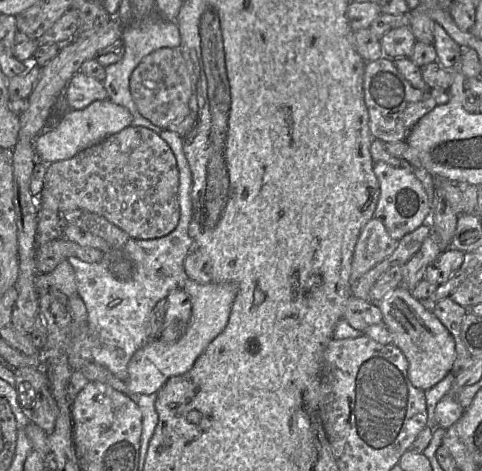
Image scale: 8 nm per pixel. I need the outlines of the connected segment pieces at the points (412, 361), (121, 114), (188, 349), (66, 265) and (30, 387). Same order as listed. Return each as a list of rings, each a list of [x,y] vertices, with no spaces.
[[[403,286],[392,290],[377,305],[392,335],[392,343],[400,348],[409,362],[408,377],[411,383],[426,391],[444,379],[456,357],[455,339],[432,310]]]
[[[110,99],[94,101],[81,110],[70,109],[53,128],[45,129],[35,138],[36,157],[47,165],[67,160],[80,151],[130,126],[132,121],[133,118],[128,109]]]
[[[186,279],[181,288],[190,296],[192,303],[192,313],[187,328],[175,342],[168,343],[159,338],[152,338],[133,354],[128,363],[128,375],[125,380],[127,392],[133,397],[157,393],[170,377],[189,371],[198,356],[225,329],[228,323],[237,294],[235,284],[231,282],[199,284]]]
[[[68,260],[60,262],[49,273],[38,273],[34,284],[39,297],[49,291],[60,291],[68,298],[78,294],[75,272]]]
[[[30,366],[18,367],[14,370],[18,401],[24,415],[30,422],[37,424],[47,434],[55,427],[59,413],[53,398],[49,381],[41,368]]]

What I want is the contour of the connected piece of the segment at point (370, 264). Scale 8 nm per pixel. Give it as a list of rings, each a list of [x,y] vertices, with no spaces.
[[[377,218],[369,220],[362,228],[355,245],[351,264],[351,282],[389,257],[397,245],[398,240],[389,235],[381,220]]]

